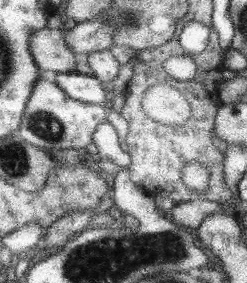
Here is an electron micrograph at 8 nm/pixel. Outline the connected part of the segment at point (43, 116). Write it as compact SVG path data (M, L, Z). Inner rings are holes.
M40 77L34 87L26 107L19 135L34 146L46 149L52 154L59 153L66 148L85 149L93 142L93 136L100 124L106 122L109 103L90 104L70 98L60 85Z

